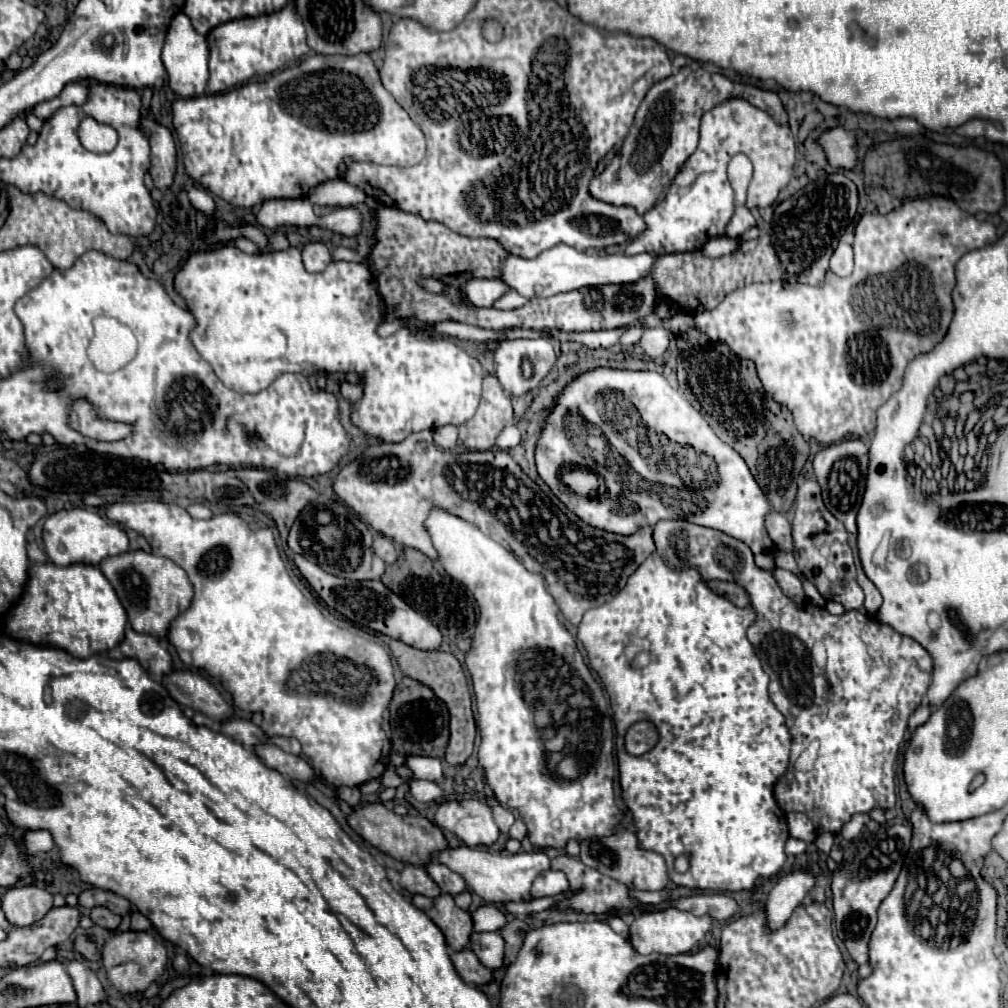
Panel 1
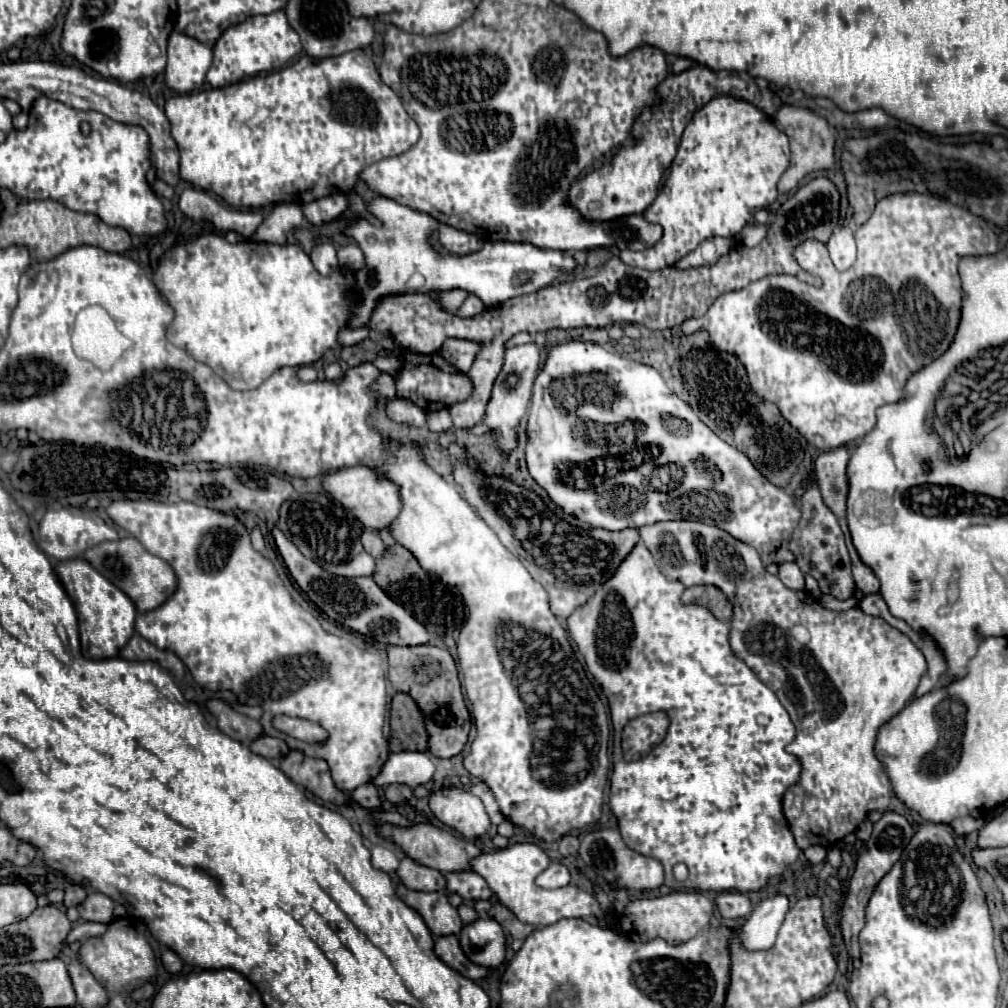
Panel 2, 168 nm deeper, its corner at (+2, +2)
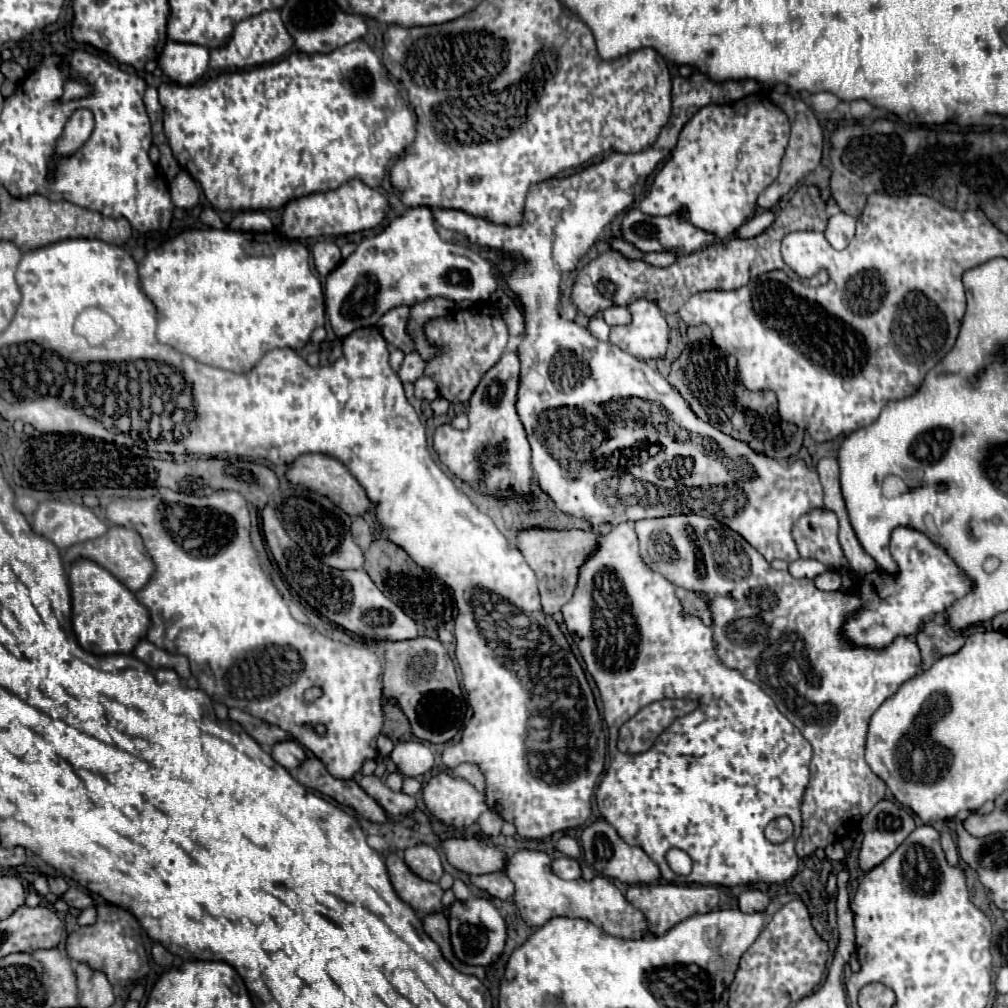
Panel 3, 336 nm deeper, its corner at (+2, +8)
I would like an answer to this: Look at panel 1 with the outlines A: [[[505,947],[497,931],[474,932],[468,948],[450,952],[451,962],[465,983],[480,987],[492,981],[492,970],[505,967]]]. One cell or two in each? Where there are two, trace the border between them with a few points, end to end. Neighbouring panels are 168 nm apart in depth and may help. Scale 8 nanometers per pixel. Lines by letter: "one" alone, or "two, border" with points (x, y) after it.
A: two, border (468, 948), (472, 950), (477, 959), (486, 968), (491, 970)

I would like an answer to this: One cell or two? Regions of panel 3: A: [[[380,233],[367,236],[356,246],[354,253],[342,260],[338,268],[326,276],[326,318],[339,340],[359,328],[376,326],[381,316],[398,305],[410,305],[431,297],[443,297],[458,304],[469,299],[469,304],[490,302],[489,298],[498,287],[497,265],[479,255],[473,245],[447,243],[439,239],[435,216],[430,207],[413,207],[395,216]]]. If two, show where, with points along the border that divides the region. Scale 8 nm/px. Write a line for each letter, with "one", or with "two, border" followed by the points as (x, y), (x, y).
A: one

